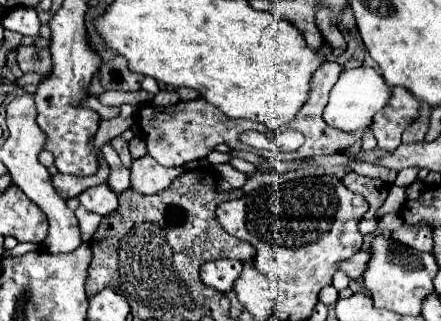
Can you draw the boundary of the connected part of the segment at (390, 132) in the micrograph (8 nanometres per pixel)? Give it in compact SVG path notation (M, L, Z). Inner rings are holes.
M392 88L392 96L384 110L374 116L372 130L378 140L378 148L384 152L392 152L400 146L400 136L410 122L418 118L420 104L408 94L408 90Z

